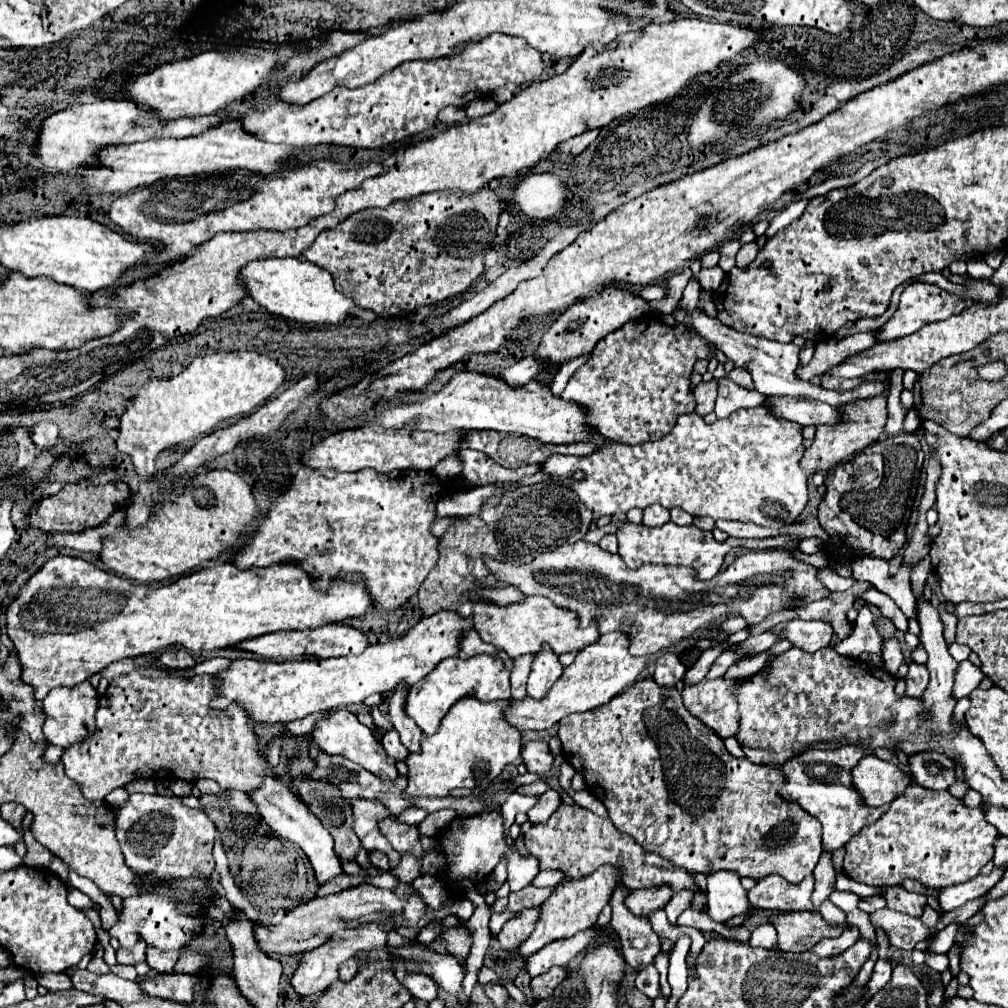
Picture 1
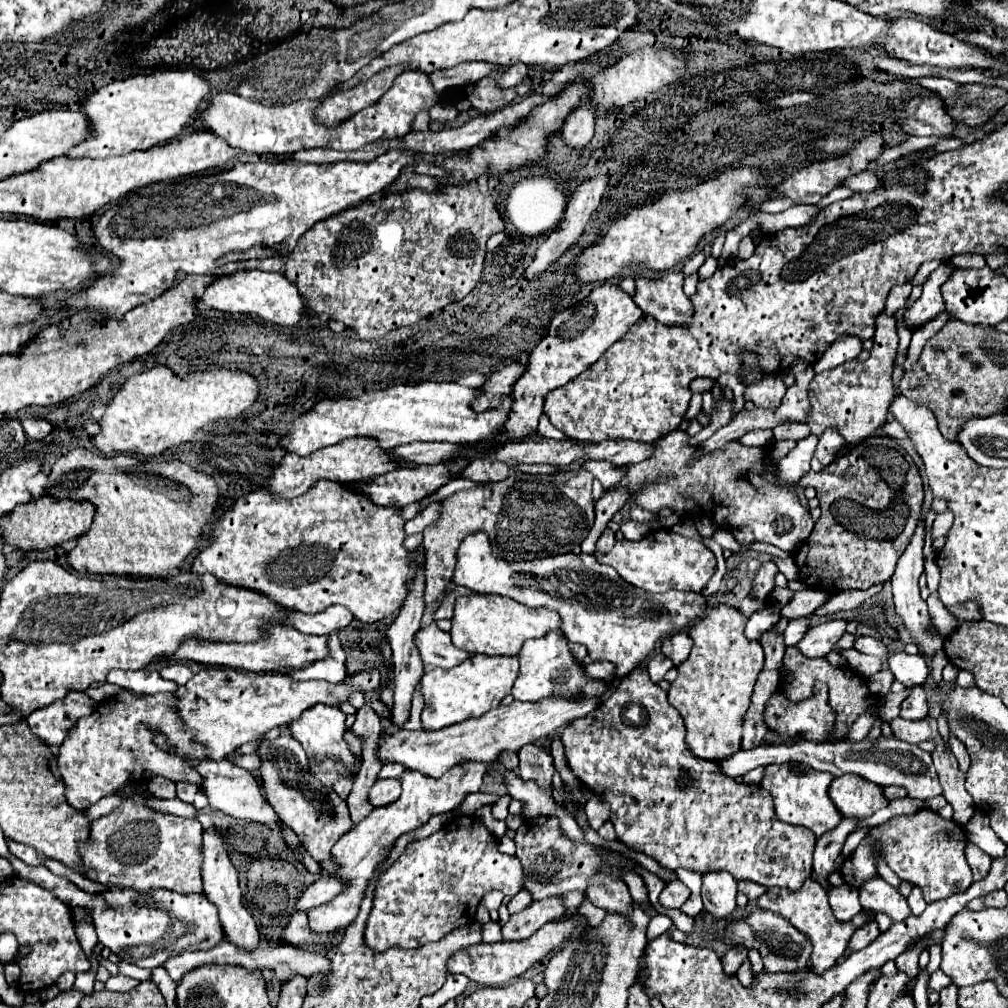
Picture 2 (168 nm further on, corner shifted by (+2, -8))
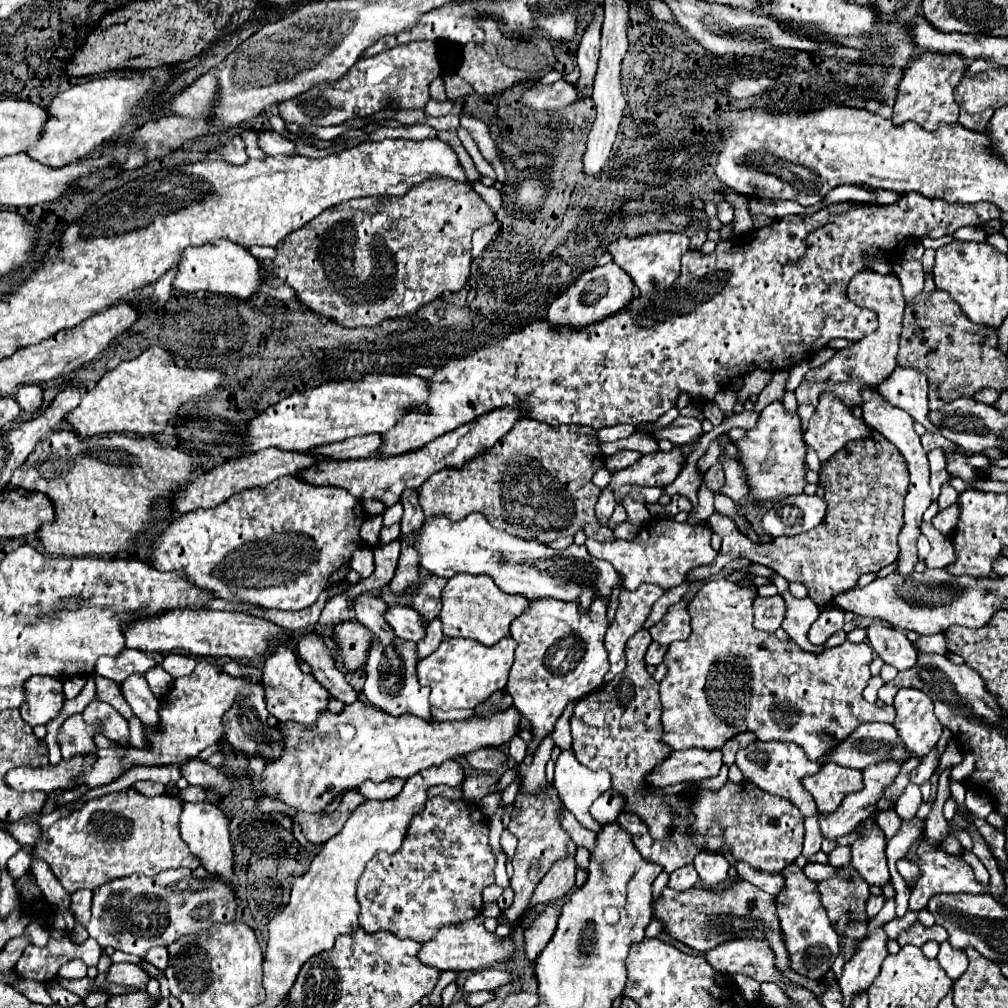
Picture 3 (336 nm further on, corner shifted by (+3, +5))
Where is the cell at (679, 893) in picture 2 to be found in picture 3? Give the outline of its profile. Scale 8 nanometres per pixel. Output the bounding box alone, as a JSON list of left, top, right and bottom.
[668,864,698,892]

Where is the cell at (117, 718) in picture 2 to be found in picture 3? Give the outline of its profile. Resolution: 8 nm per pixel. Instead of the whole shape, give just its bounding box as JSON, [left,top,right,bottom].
[58,714,98,768]

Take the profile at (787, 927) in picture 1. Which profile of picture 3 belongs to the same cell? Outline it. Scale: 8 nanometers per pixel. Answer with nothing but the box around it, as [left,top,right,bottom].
[654,878,826,996]

